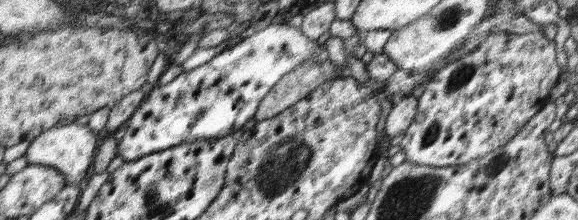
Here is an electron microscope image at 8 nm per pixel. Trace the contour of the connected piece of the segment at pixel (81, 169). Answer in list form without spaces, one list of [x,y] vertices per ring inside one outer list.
[[[74,121],[53,127],[42,135],[35,137],[26,156],[32,164],[58,168],[58,171],[65,175],[66,184],[78,184],[80,186],[84,183],[84,177],[88,175],[88,169],[92,165],[92,157],[96,153],[96,147],[99,147],[96,132],[88,129],[88,125],[78,125]]]

